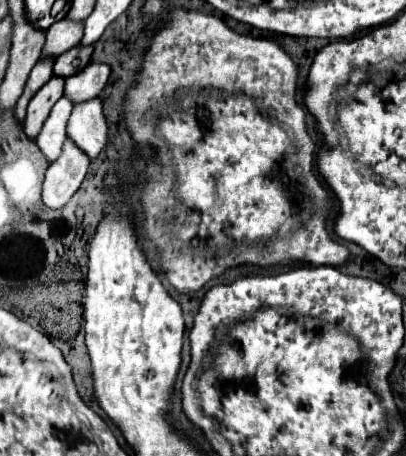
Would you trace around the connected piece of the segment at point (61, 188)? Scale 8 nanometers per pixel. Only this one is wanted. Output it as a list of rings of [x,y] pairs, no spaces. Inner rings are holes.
[[[66,139],[60,157],[46,171],[46,181],[42,191],[44,205],[52,209],[60,209],[62,205],[66,205],[68,199],[80,187],[88,171],[88,165],[90,157],[80,147],[76,147],[72,139]]]

